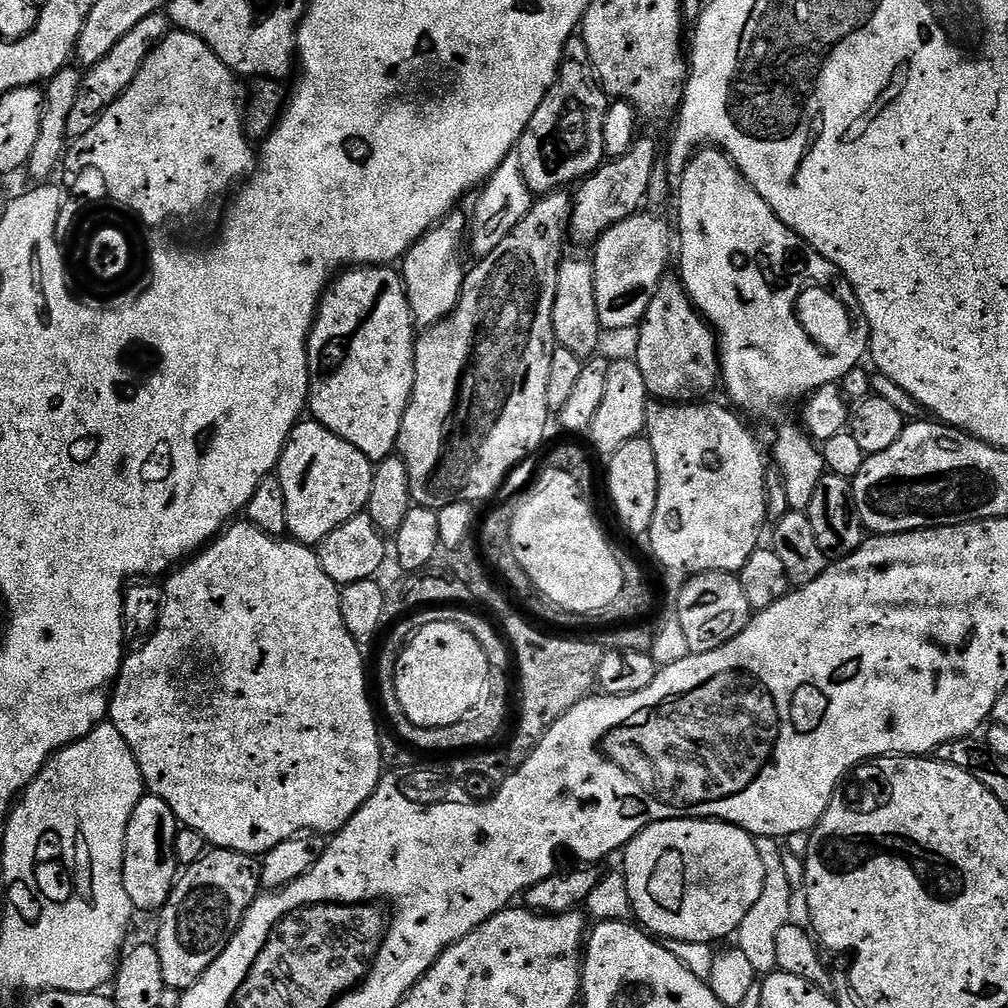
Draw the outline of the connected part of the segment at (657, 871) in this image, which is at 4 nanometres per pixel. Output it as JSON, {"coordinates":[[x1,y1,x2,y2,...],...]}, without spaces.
{"coordinates":[[660,820,657,824,650,824,641,830,628,844,628,847,623,849,623,856,622,875,626,878,635,919,640,919,639,923,653,937,663,938,665,941,681,940,682,942,702,942,703,944,715,945,716,940,724,940,728,935,731,937,737,931,743,919,746,918,746,914,753,909,754,902,758,902,762,895,764,874,755,839,749,832,742,830,736,824,725,824,722,820]]}

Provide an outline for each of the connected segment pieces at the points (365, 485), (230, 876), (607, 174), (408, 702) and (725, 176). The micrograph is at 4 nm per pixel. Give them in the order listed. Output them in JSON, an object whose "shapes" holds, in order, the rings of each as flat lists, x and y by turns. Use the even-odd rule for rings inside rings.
{"shapes":[[[308,418,296,425,278,465,282,494,286,494,287,535,299,544,318,546,338,526,350,522,368,507,372,493,373,461,326,426]],[[209,851,209,856,196,860,188,869,183,869,177,879,172,893,159,913,160,929,156,932,154,943,158,950,158,958,162,958,162,978,165,988,187,990,196,983,196,979,210,967,226,950,232,936,244,921,248,908,255,902,260,887,258,864,253,857,244,852]],[[644,138,637,139,626,155,601,164,597,172,593,172,575,189,570,225,571,239,576,239,580,244,595,245,603,233,616,223,639,213,645,207,644,200,649,199,652,171,657,166,656,144]],[[430,622,424,624,422,630,406,646,396,664,396,693,398,702,410,722,420,728,450,728,463,720,465,716,472,715,481,707,488,690,490,661,487,652,482,650,480,643,462,626,450,622]],[[715,146,701,147,689,159,683,172,679,173,678,180,680,180,680,272,678,271,678,276,684,285,684,291,692,300,692,305,718,337,722,388,724,384,729,398,733,400,731,403,741,413,753,412,756,416,764,416,779,404,788,404,791,400,803,401,822,386,837,383,843,376,850,374,850,370,858,367,863,361,860,359,863,356,865,359,869,351,870,337,864,311,854,290,848,284,848,279,841,276,840,271,827,258,815,252,801,236,794,235,777,218,772,207,762,198,762,194,758,194,758,190,754,190,754,186,750,186,747,178,736,169,736,163,729,158,728,153,720,151]]]}

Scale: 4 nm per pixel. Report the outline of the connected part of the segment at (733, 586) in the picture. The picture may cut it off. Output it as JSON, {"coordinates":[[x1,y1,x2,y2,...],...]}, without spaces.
{"coordinates":[[701,572,689,580,692,581,681,590,680,597,676,600,674,612,674,619,682,626,682,634,686,634,689,653,718,650,718,646,730,642,742,634,742,630,746,630,754,609,750,602,746,602,746,594,733,573]]}

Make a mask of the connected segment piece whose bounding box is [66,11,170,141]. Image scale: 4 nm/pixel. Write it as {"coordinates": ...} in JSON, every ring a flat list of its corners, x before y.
{"coordinates":[[163,11,155,12,150,18,142,18,142,22,138,22,138,26,134,26,134,30,130,30,114,46,114,50,110,50,110,54,102,58,102,62,98,62,93,68,84,72,84,80,78,90,78,99,71,107,70,118,66,121,66,134,69,141,82,138,82,134,91,130,98,123,98,118,102,118,102,114,106,114,106,110,110,110,110,106,114,106,114,102,122,98,130,82,138,78,138,70,142,70,142,62,146,62,146,58,160,45,169,31,170,21]]}

